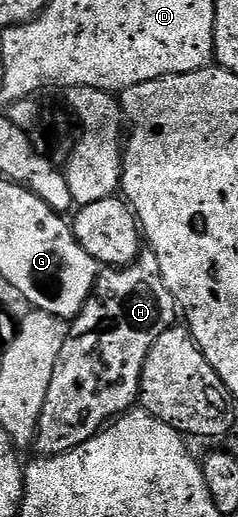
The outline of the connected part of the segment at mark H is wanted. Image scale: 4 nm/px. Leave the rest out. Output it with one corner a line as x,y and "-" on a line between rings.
151,249
142,250
137,260
129,263
126,267
114,267
102,270
97,276
97,288
93,290
93,296
85,302
83,309
77,314
76,319
68,324
65,341
61,344
61,352
55,361
55,373
51,373
51,385
47,389
47,401
43,405
41,414
36,416
35,419
35,423
37,423
36,454
41,457
48,457
51,455
61,455
64,451
75,449
79,445
91,441
91,437
95,437
99,432
105,430
117,416
125,414
126,411
134,410
135,404
138,402
141,394
141,374
143,373
143,365
147,361
147,353
151,353
151,345
155,345
157,338
163,333
167,333
167,329
175,326
178,319
179,308
177,300
173,298
173,295
167,289
167,285
161,276
159,261

